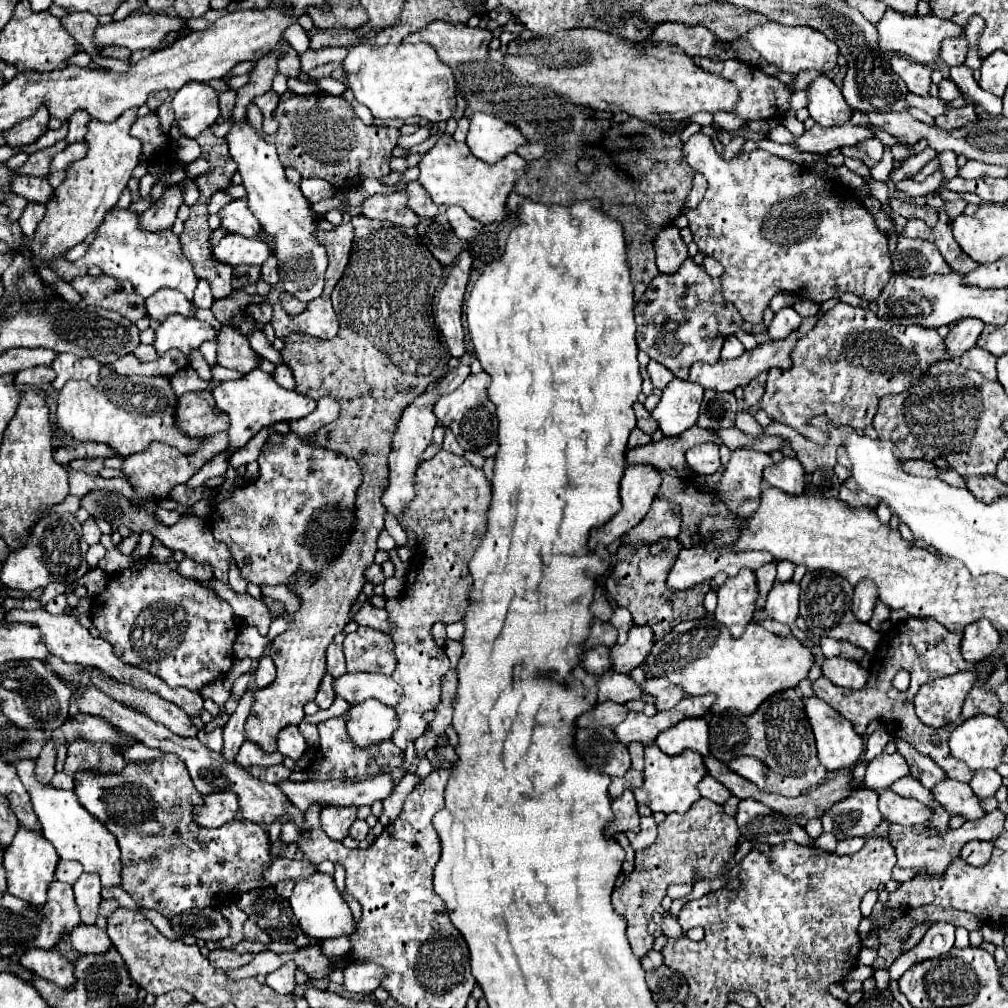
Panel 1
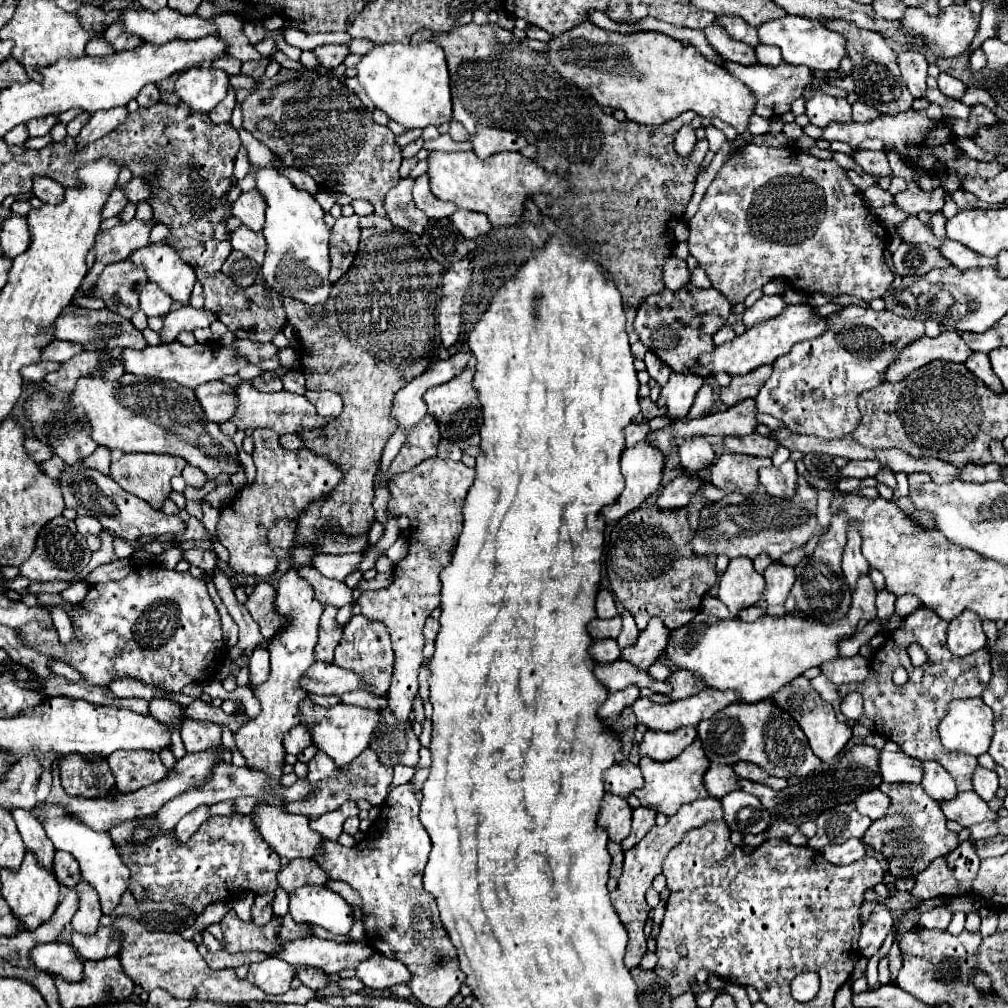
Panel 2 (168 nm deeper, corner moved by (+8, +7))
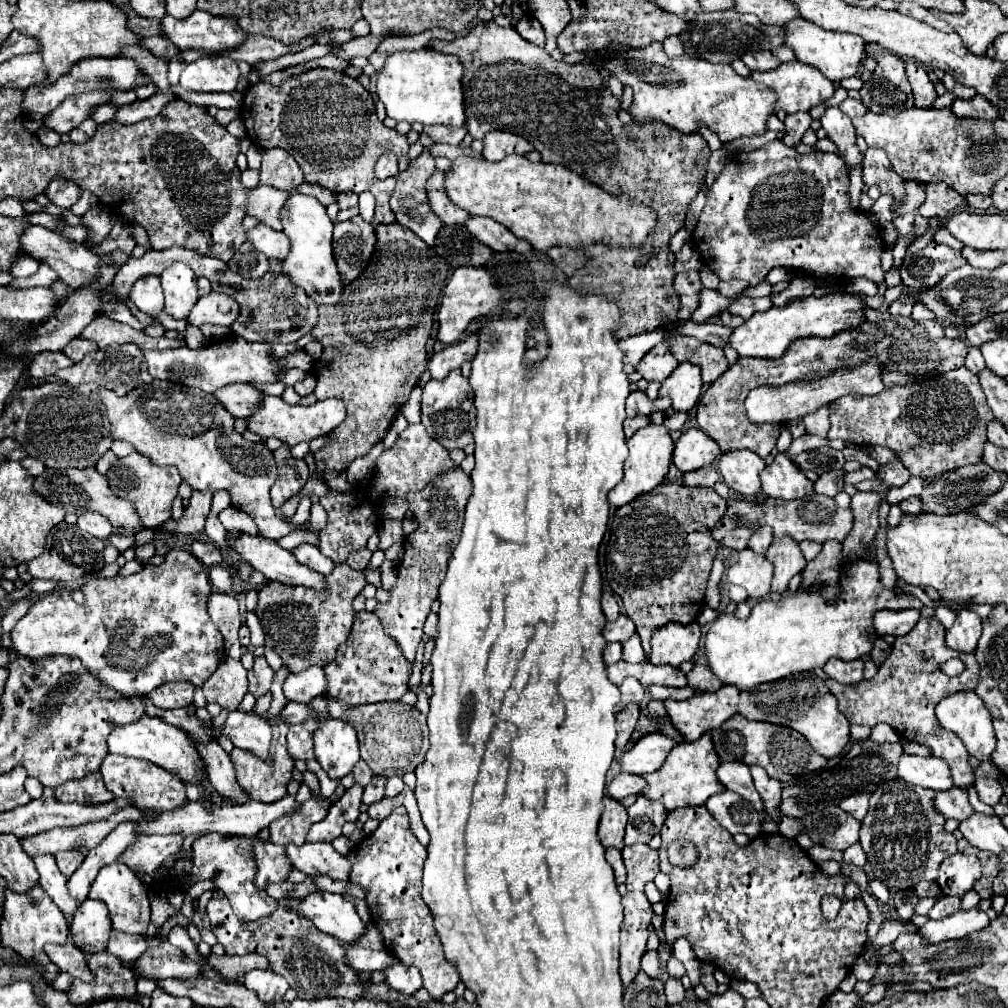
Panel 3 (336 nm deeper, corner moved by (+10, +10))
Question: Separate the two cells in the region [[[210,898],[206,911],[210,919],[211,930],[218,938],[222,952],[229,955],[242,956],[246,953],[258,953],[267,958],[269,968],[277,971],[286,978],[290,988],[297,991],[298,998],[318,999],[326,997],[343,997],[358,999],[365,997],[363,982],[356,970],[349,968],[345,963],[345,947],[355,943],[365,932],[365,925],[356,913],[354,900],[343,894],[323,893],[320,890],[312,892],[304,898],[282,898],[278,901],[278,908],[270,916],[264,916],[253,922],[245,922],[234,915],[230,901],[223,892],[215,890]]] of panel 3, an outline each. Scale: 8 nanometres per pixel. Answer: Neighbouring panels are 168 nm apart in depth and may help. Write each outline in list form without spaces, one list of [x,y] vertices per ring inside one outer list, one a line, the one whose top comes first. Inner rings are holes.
[[[215,890],[206,911],[210,919],[211,930],[218,938],[222,952],[242,956],[246,953],[258,953],[267,958],[269,968],[286,978],[290,988],[297,991],[298,998],[318,999],[343,997],[358,999],[365,997],[363,982],[356,970],[345,963],[345,945],[337,938],[318,930],[309,918],[297,912],[298,898],[282,898],[278,908],[270,916],[264,916],[253,922],[245,922],[234,915],[230,901],[223,892]]]
[[[312,892],[300,899],[297,912],[309,918],[318,930],[337,938],[345,946],[355,943],[365,932],[354,900],[343,894]]]

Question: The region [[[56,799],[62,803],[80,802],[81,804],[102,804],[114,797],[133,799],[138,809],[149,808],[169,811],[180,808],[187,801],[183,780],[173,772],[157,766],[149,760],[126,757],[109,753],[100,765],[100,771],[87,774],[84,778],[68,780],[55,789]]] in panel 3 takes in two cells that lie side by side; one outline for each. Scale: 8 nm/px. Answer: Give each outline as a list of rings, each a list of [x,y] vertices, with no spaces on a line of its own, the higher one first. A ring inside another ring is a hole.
[[[109,753],[100,765],[100,772],[106,789],[110,789],[115,797],[133,799],[133,805],[140,810],[169,811],[180,808],[187,801],[183,780],[155,762]]]
[[[100,771],[87,774],[84,778],[68,780],[55,789],[56,799],[62,803],[102,804],[115,796],[106,789]]]

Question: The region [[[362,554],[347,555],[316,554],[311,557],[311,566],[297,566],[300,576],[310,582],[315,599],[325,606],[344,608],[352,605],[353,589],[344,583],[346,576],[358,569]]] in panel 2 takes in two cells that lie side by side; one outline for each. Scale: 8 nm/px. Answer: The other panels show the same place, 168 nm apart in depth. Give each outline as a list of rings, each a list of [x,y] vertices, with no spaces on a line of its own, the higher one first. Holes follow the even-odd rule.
[[[316,554],[311,557],[311,566],[317,569],[327,579],[344,581],[354,569],[358,569],[362,562],[362,554],[347,555]]]
[[[297,566],[297,570],[299,575],[312,585],[315,599],[325,606],[344,608],[355,602],[352,594],[353,589],[350,589],[344,581],[327,579],[312,566]]]

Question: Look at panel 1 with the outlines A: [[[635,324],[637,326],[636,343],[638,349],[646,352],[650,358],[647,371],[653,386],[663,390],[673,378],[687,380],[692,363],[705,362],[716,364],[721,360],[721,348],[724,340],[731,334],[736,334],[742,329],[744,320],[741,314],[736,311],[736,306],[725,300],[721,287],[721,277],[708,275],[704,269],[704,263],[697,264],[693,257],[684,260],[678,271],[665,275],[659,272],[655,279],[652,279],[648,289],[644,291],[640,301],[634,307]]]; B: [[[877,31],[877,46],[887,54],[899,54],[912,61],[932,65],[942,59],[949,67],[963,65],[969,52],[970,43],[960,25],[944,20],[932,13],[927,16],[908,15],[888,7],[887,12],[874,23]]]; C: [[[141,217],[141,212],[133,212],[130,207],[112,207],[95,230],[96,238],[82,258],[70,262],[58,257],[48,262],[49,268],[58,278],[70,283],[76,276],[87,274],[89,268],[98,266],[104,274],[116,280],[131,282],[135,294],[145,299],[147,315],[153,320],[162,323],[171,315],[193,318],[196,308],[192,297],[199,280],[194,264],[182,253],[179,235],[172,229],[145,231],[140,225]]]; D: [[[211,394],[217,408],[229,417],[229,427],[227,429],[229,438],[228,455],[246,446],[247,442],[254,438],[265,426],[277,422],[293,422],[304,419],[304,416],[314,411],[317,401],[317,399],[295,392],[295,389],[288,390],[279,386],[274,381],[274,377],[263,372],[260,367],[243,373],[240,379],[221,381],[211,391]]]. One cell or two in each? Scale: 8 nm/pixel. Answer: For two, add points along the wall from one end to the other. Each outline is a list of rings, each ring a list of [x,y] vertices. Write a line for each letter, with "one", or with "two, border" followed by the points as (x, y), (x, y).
A: two, border (650, 359), (655, 359), (662, 363), (675, 377)
B: two, border (963, 34), (947, 37), (940, 44), (938, 53), (940, 58)
C: two, border (144, 298), (157, 289), (169, 287), (181, 291), (191, 301)
D: one

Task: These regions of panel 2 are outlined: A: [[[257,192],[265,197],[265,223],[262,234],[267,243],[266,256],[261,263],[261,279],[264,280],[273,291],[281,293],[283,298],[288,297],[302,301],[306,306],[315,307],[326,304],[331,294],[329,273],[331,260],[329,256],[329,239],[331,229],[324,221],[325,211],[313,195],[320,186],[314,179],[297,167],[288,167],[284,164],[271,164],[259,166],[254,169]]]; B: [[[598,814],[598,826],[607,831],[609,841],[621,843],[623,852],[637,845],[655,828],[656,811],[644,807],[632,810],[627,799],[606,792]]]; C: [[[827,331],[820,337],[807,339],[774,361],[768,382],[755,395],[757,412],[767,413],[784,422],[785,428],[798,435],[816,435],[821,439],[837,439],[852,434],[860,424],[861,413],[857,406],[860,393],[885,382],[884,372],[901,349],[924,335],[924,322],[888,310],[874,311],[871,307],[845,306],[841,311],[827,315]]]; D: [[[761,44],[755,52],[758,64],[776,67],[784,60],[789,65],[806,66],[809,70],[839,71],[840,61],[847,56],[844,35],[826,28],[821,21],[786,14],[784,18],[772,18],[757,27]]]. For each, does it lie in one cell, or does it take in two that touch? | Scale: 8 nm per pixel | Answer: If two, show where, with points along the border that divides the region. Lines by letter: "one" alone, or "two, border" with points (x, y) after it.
A: two, border (270, 166), (285, 176), (298, 189), (307, 191), (312, 196)
B: two, border (633, 810), (629, 832), (621, 842)
C: one
D: two, border (761, 44), (774, 44), (779, 49), (783, 59)

